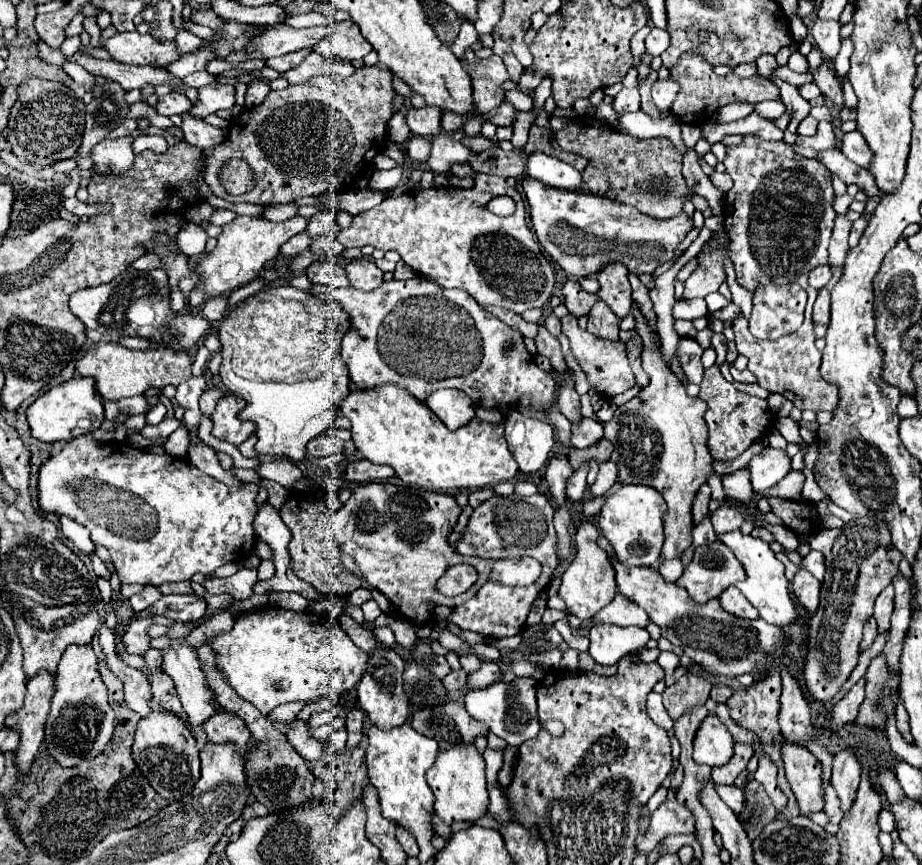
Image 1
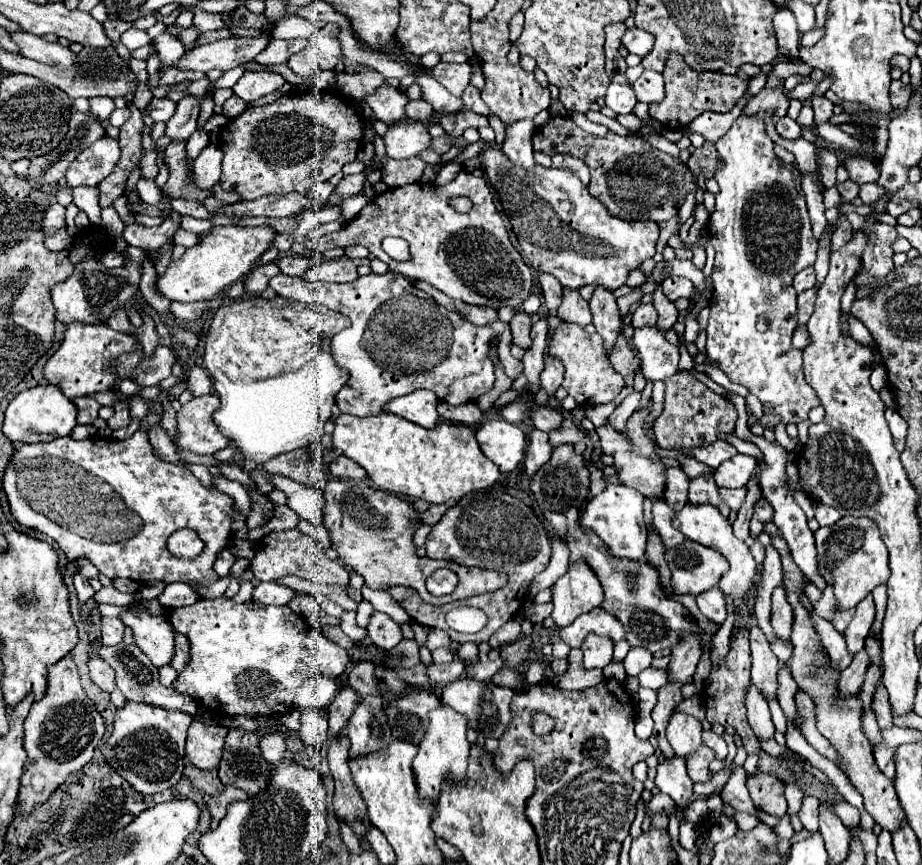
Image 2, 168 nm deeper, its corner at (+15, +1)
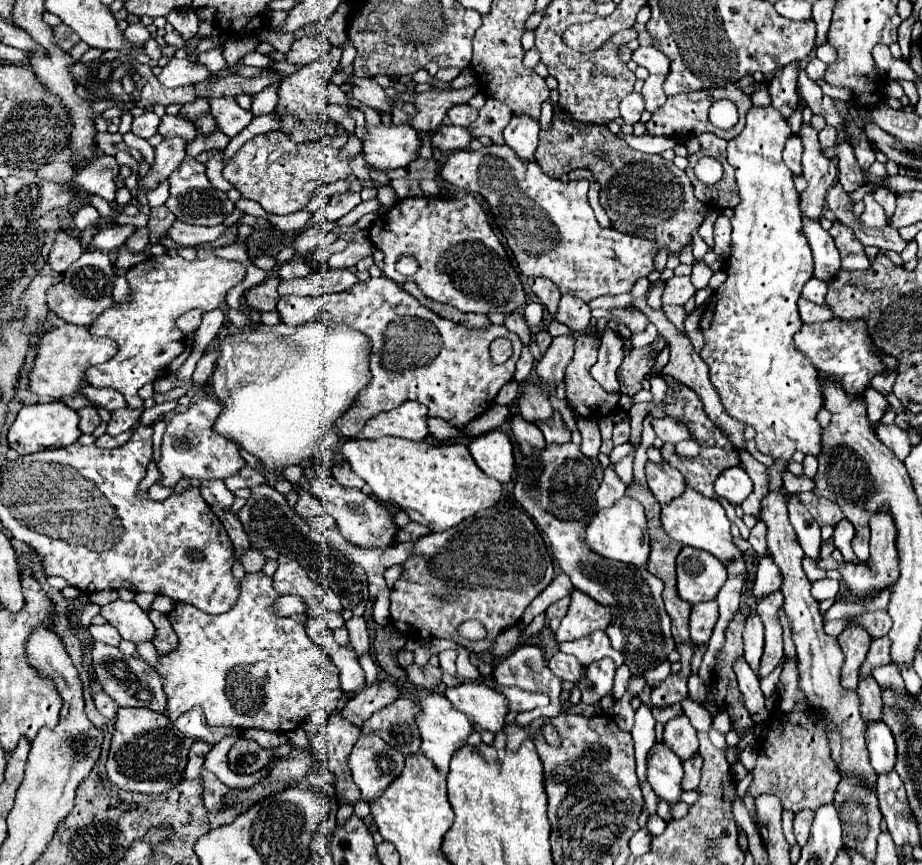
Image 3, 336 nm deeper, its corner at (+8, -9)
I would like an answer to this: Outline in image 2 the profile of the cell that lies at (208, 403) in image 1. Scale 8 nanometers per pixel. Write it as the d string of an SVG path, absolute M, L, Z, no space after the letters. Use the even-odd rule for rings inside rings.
M192 367L192 369L190 369L190 375L188 375L188 389L190 389L192 397L210 393L212 381L210 381L206 369L202 369L202 367Z

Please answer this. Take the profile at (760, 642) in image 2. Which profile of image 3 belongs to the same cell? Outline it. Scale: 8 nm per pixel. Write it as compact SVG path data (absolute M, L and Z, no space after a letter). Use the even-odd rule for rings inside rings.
M757 613L749 615L747 621L745 621L743 643L745 643L745 661L757 673L759 661L761 661L761 655L763 655L763 623L761 623Z

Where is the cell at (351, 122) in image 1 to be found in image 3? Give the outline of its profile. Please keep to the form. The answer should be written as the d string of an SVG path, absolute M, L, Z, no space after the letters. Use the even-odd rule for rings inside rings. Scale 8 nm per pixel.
M343 127L337 129L337 137L331 139L331 145L321 143L293 143L285 133L271 131L265 135L257 135L249 139L227 163L223 169L223 177L241 191L243 197L257 201L267 213L289 215L301 211L311 195L337 179L345 179L351 169L349 161L339 161L339 149L347 141L347 131Z

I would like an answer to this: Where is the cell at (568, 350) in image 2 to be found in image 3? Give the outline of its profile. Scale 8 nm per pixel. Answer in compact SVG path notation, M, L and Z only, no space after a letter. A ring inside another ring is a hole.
M577 337L575 355L565 371L569 407L583 417L611 415L619 403L619 393L607 393L589 373L595 365L597 351L597 337Z

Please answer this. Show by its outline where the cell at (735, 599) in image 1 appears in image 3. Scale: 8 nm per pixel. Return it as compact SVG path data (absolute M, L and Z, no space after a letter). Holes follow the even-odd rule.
M705 601L705 603L693 605L691 615L689 615L691 641L693 643L707 643L713 633L713 627L717 623L717 617L719 617L717 601Z

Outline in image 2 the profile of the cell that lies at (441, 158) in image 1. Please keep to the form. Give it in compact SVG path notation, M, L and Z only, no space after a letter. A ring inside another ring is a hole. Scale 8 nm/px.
M402 121L402 123L390 125L388 133L384 135L384 143L386 143L388 157L410 159L430 149L432 135L428 133L428 127L420 121Z

